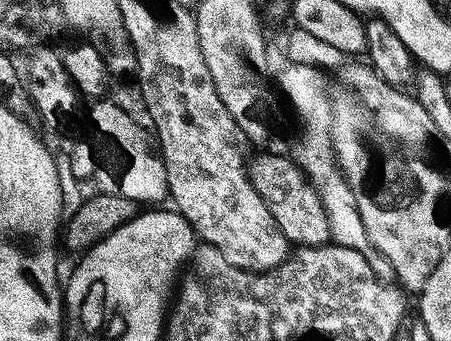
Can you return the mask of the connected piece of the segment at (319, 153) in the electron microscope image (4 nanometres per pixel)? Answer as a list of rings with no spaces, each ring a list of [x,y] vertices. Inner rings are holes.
[[[286,65],[281,74],[281,90],[287,101],[293,105],[297,118],[301,121],[301,143],[297,146],[295,161],[304,168],[304,172],[313,182],[313,187],[319,192],[323,204],[329,213],[329,223],[333,226],[332,241],[338,246],[346,246],[355,252],[365,254],[371,268],[377,273],[382,282],[389,284],[394,281],[395,275],[391,264],[381,253],[373,249],[371,240],[367,236],[367,228],[363,228],[363,216],[357,211],[355,192],[351,192],[351,184],[342,176],[337,164],[337,153],[333,147],[333,96],[329,90],[330,75],[319,68],[306,66]]]

